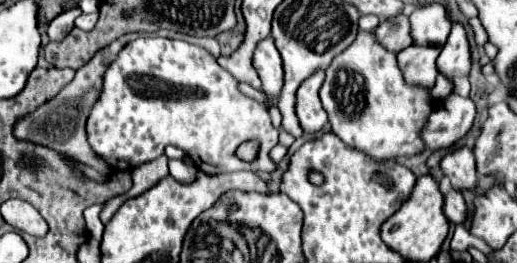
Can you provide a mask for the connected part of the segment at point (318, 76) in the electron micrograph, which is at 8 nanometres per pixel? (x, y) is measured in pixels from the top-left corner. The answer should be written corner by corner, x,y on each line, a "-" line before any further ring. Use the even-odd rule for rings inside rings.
317,71
309,79
305,79
297,91
295,111
297,111
303,131
307,135
319,133
323,129
323,125
327,123
327,113
319,101
319,89
321,89
323,79
325,79
325,71

